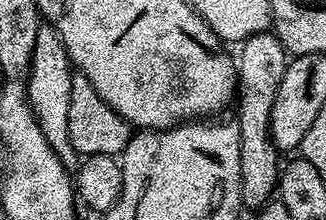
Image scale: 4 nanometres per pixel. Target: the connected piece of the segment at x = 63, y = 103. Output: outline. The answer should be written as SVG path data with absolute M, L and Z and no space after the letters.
M45 24L41 25L38 38L35 39L31 70L28 75L28 104L36 116L42 134L46 134L46 142L50 142L50 146L66 166L75 165L78 160L78 153L72 148L68 130L70 86L73 75L71 60L66 54L65 47L62 46L55 28Z

